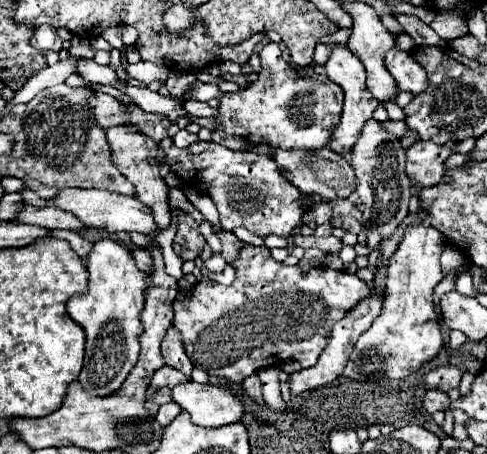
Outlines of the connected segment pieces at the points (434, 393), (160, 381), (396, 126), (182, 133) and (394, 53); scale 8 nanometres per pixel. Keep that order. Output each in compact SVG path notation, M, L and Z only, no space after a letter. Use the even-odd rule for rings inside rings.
M431 389L431 391L427 391L423 403L429 413L435 413L435 411L445 411L451 401L449 401L447 393L439 393L439 389Z
M161 367L159 371L155 371L153 379L151 379L151 387L159 389L159 387L175 387L175 385L181 385L181 383L187 383L189 377L183 377L183 373L171 369L171 367Z
M383 121L381 125L383 125L391 135L395 135L395 139L401 139L401 137L405 137L405 135L409 133L409 127L407 127L405 121Z
M180 129L179 133L173 137L174 145L181 147L181 149L183 147L189 147L191 143L197 143L197 141L199 141L199 137L197 135L191 135L186 129Z
M393 47L387 53L385 67L395 77L397 87L401 91L409 91L413 95L419 95L419 93L423 93L429 87L425 69L419 63L415 63L415 59L409 53L399 51L397 47Z

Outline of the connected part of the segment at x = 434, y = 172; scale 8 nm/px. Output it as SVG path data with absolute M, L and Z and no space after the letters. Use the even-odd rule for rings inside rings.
M417 141L411 149L407 149L407 167L405 173L411 179L411 193L419 195L425 185L435 185L441 181L445 173L445 159L453 153L455 143L435 145L429 141Z

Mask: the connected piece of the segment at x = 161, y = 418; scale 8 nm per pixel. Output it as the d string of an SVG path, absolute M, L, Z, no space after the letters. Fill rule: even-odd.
M171 401L171 403L167 403L167 405L161 405L161 407L159 407L159 413L155 415L155 419L157 419L157 423L159 423L159 425L167 427L167 425L169 425L169 421L173 421L179 413L181 413L181 407L179 407L175 401Z

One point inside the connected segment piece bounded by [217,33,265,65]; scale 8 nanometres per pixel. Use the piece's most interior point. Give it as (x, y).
(240, 54)

